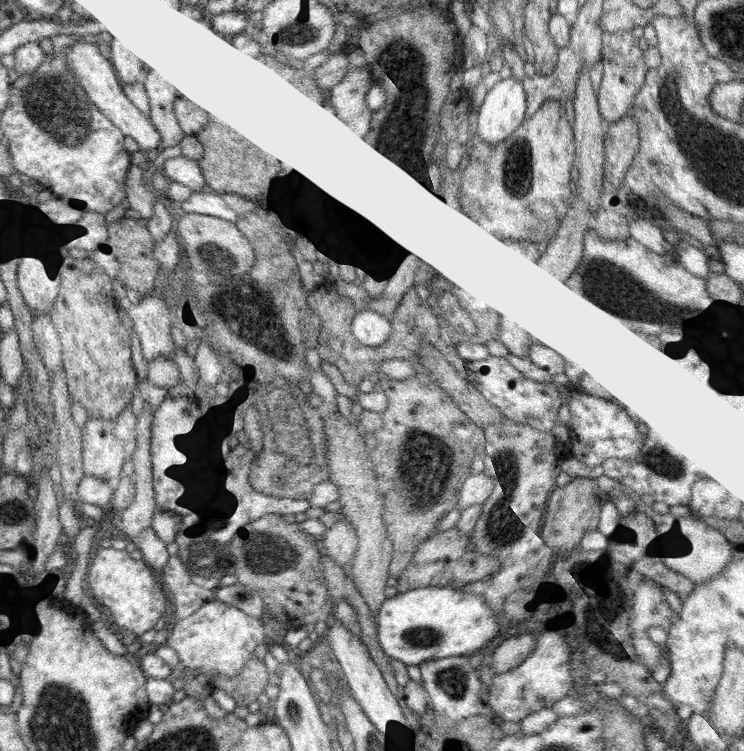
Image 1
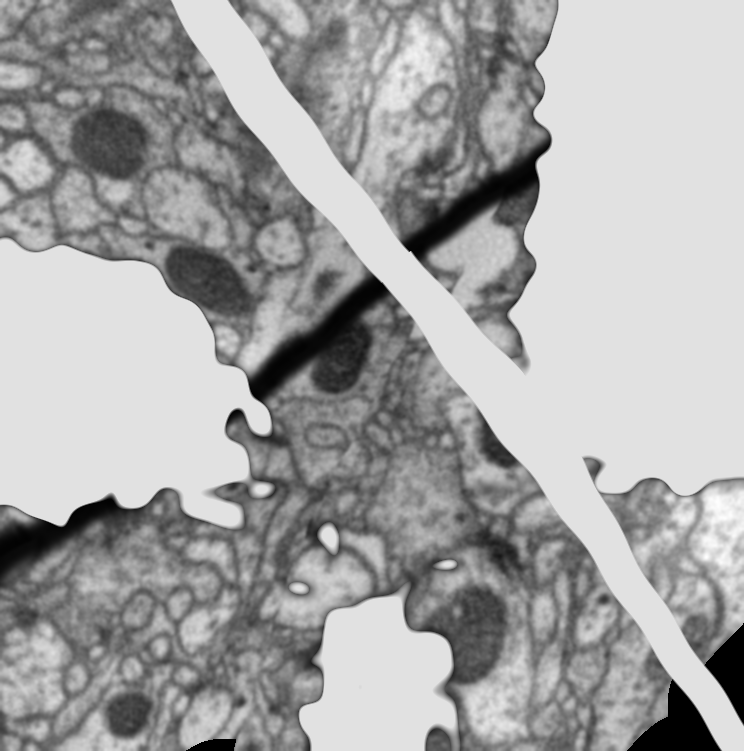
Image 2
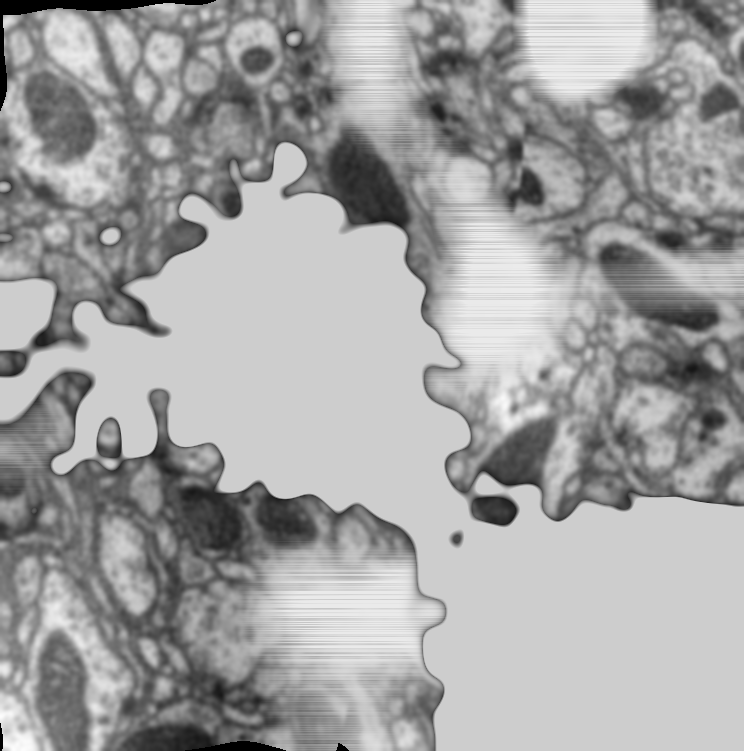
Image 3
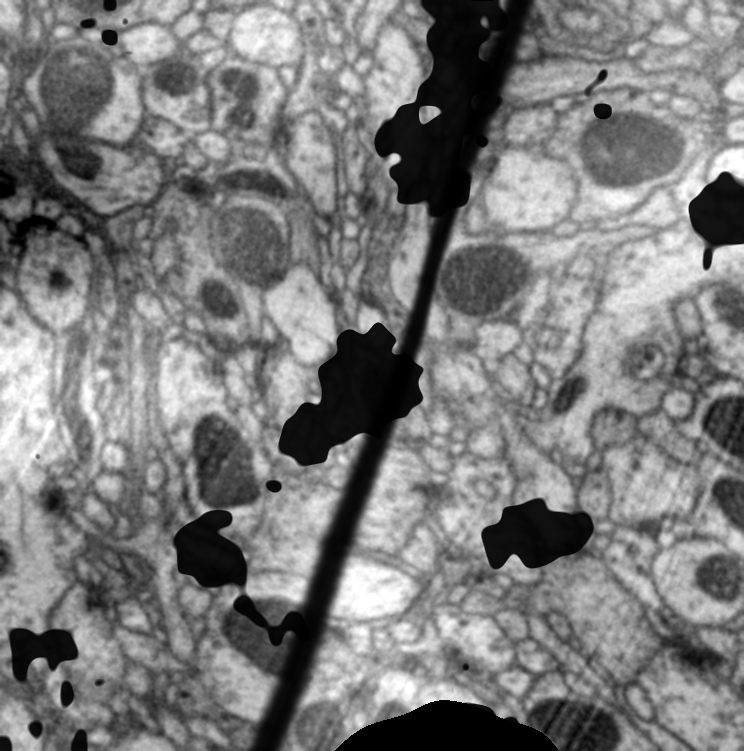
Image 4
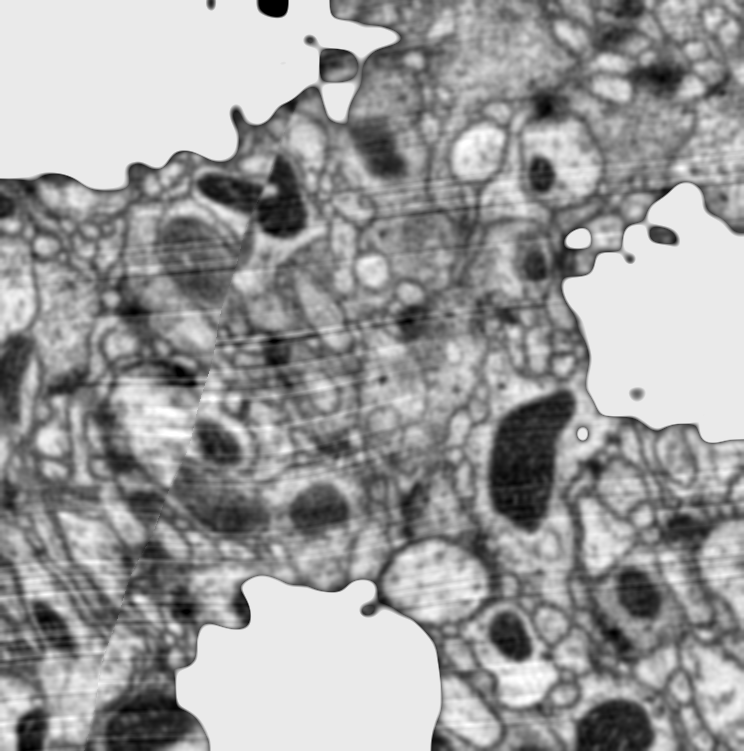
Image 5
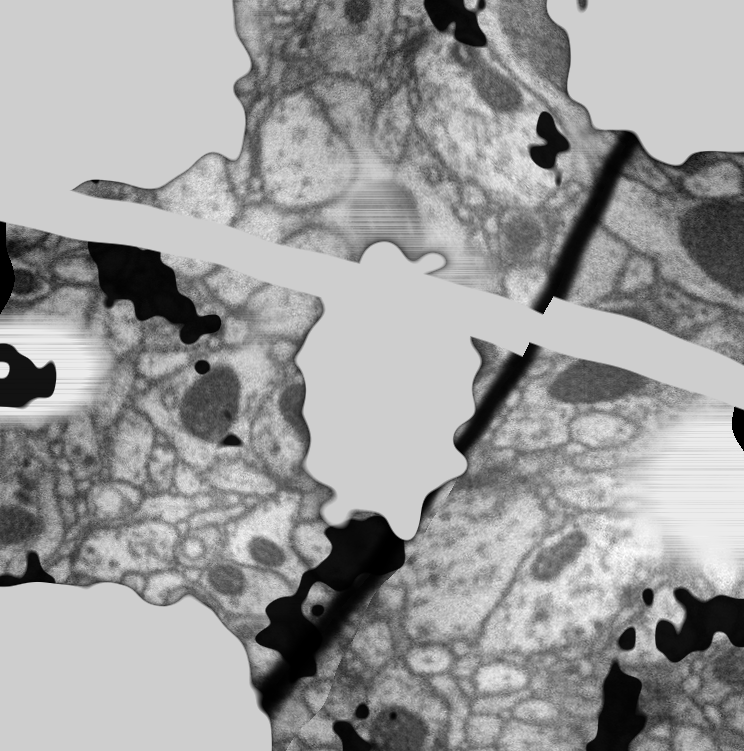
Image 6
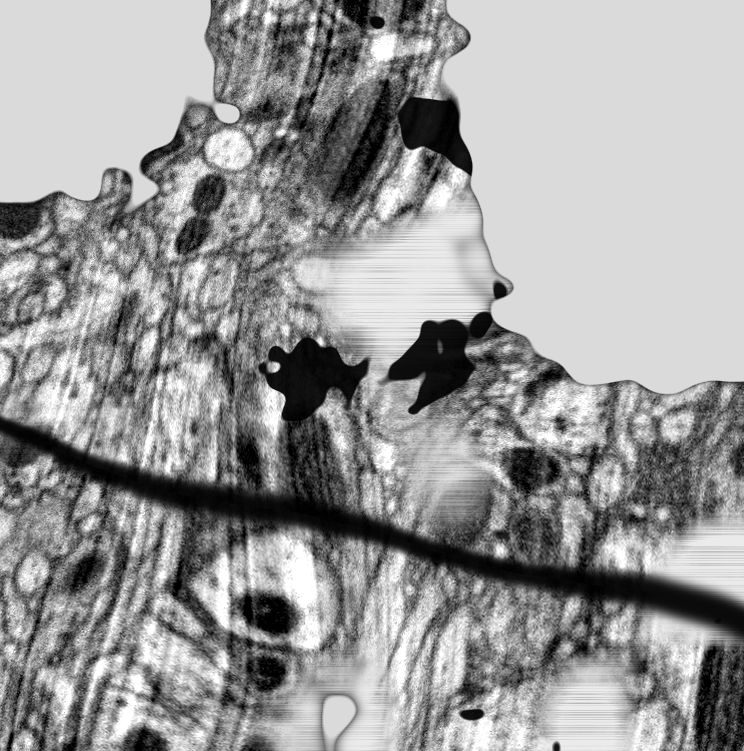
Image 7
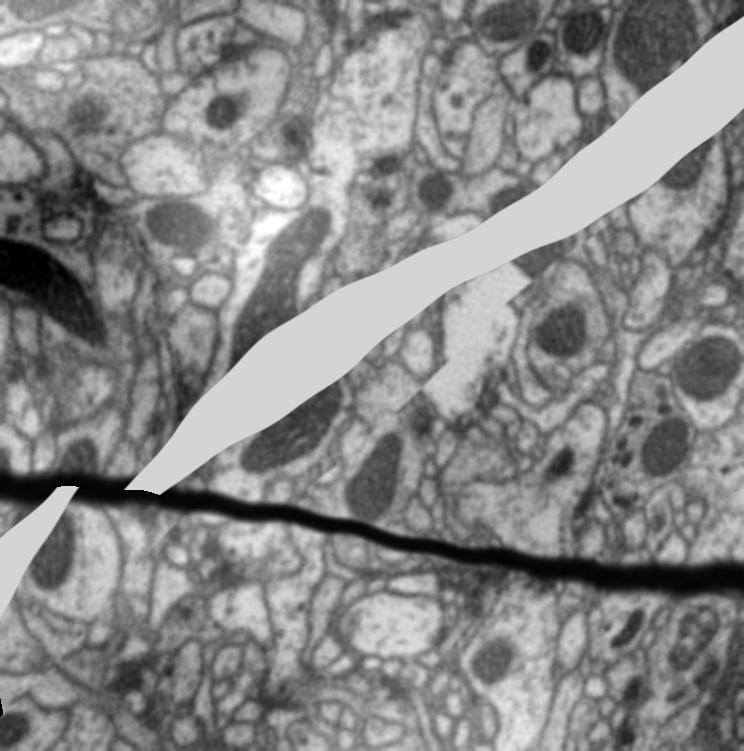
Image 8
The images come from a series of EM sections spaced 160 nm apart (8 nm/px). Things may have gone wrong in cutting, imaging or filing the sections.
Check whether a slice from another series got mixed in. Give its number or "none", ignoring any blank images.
6

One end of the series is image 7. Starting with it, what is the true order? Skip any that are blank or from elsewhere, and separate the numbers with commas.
7, 1, 3, 5, 4, 2, 8

